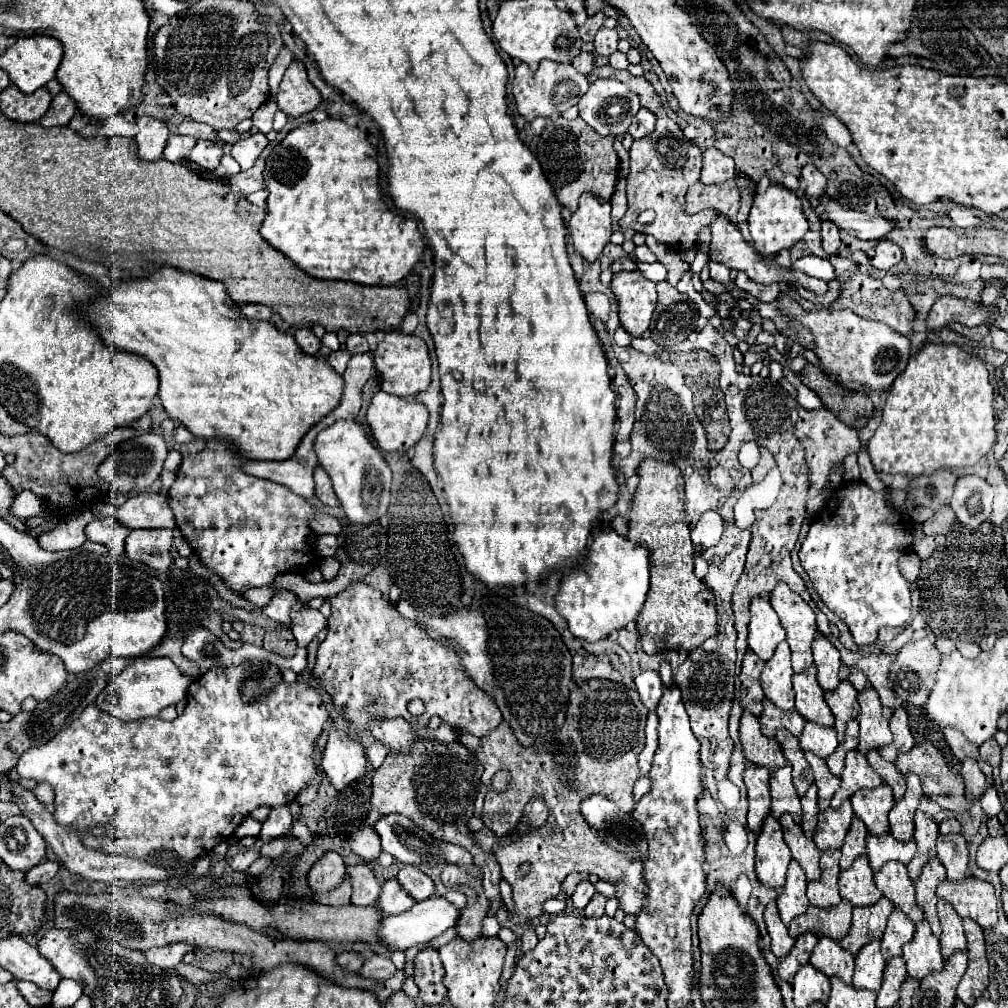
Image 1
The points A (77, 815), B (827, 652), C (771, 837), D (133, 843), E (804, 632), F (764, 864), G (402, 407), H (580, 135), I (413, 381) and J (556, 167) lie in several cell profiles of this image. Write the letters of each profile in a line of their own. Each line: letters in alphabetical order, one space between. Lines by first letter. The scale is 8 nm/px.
A D
B
C F
E
G
H J
I

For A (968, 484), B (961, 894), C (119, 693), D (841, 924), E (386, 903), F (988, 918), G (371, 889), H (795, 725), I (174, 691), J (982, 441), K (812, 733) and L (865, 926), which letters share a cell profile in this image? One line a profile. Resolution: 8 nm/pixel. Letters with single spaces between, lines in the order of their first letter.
A
B F
C I
D
E
G
H
J
K
L

